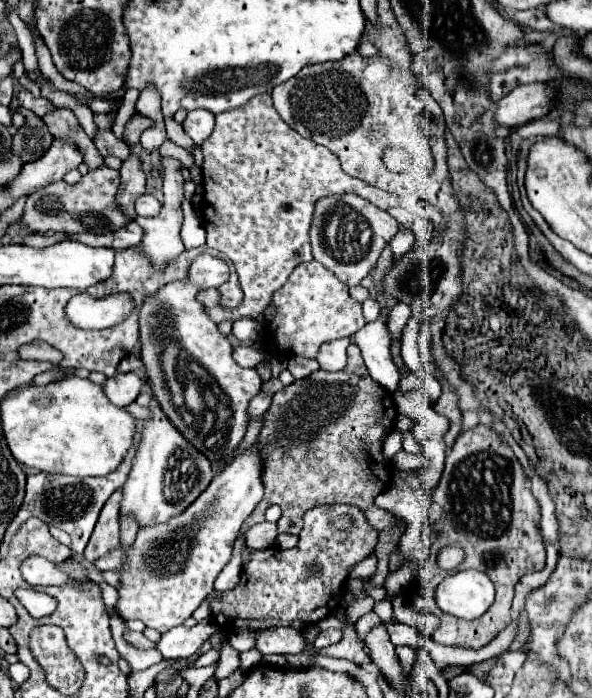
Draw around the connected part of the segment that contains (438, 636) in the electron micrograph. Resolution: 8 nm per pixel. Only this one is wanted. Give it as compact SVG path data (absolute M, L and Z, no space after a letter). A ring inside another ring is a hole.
M478 425L464 431L452 451L446 455L446 467L438 487L432 491L430 499L430 519L434 521L438 535L432 541L432 551L428 559L420 565L416 585L420 591L410 597L410 603L426 613L440 619L440 627L434 631L432 641L442 645L464 645L480 649L488 645L510 621L510 605L514 597L514 585L526 571L540 571L544 567L544 543L538 531L538 503L526 489L526 475L510 451L510 447L490 429ZM448 543L462 543L466 549L466 561L462 567L476 567L484 571L494 587L496 599L488 611L472 621L446 615L436 607L434 589L446 577L446 571L438 569L436 553Z

